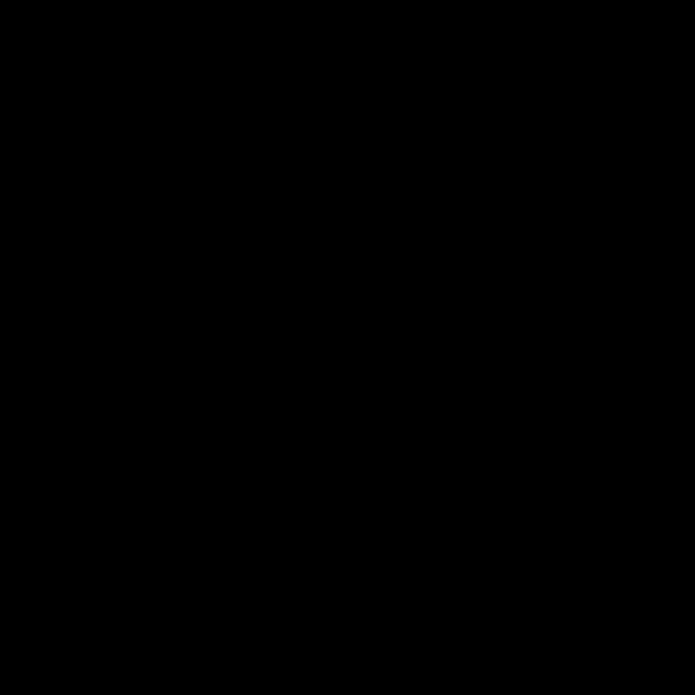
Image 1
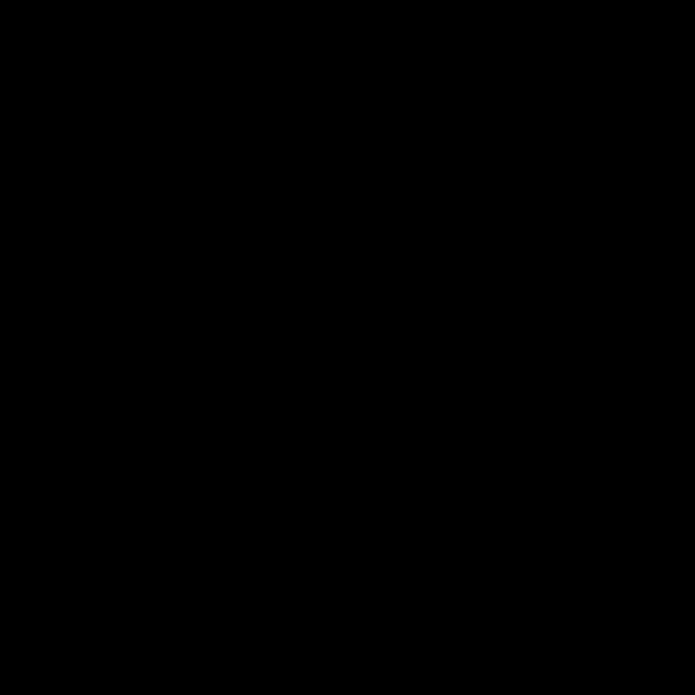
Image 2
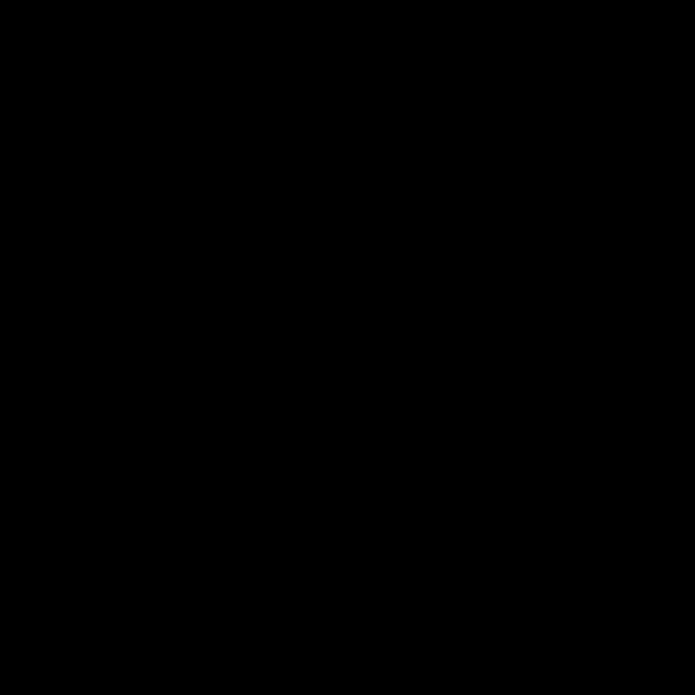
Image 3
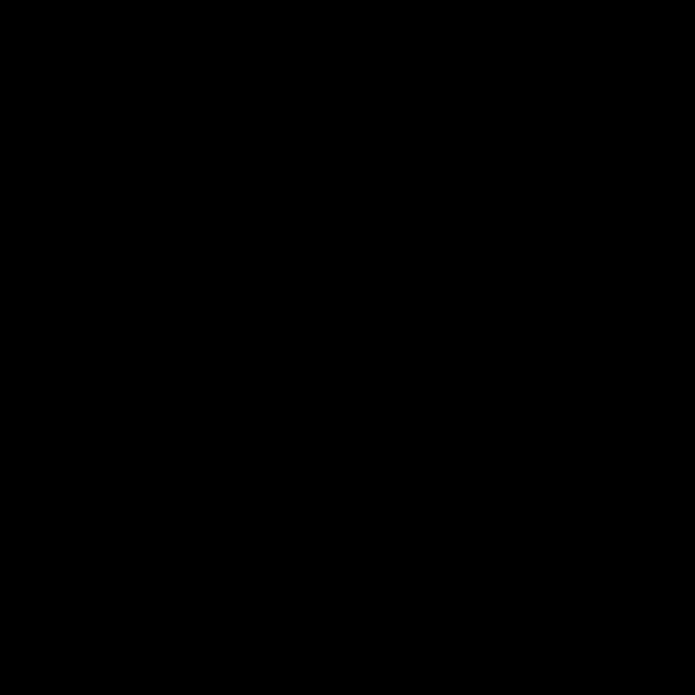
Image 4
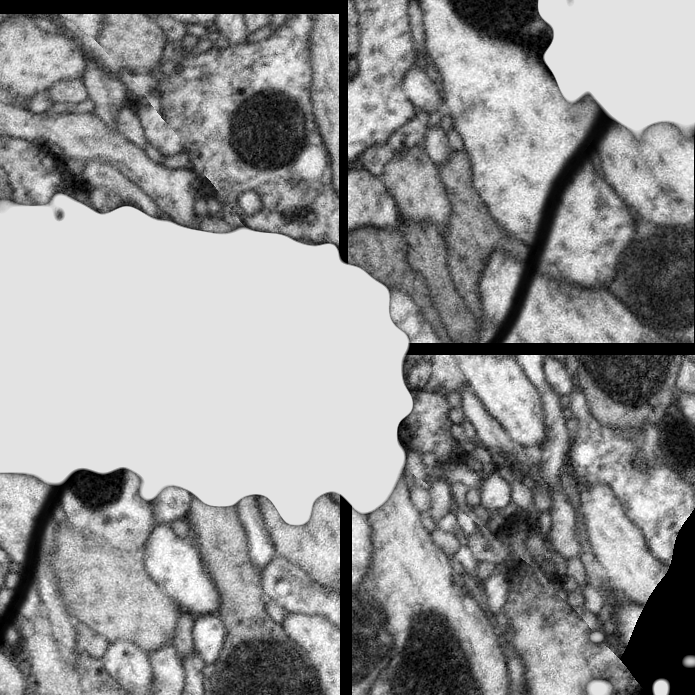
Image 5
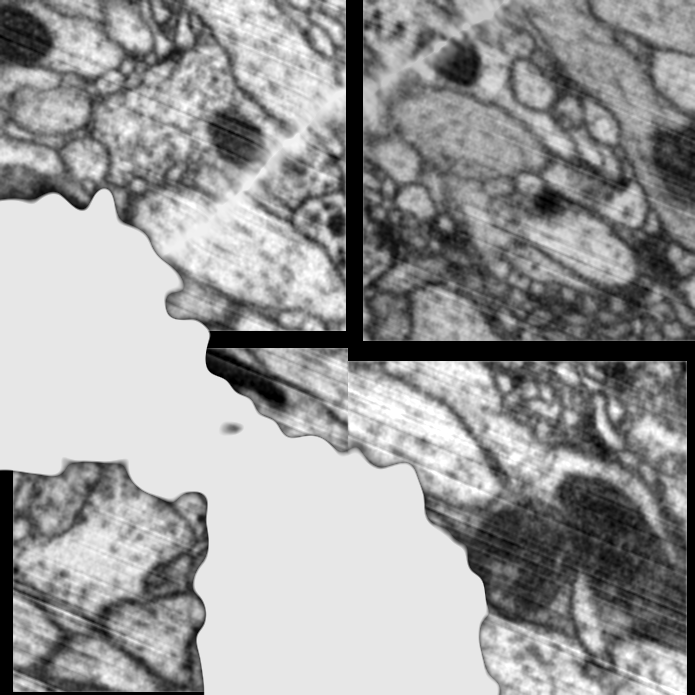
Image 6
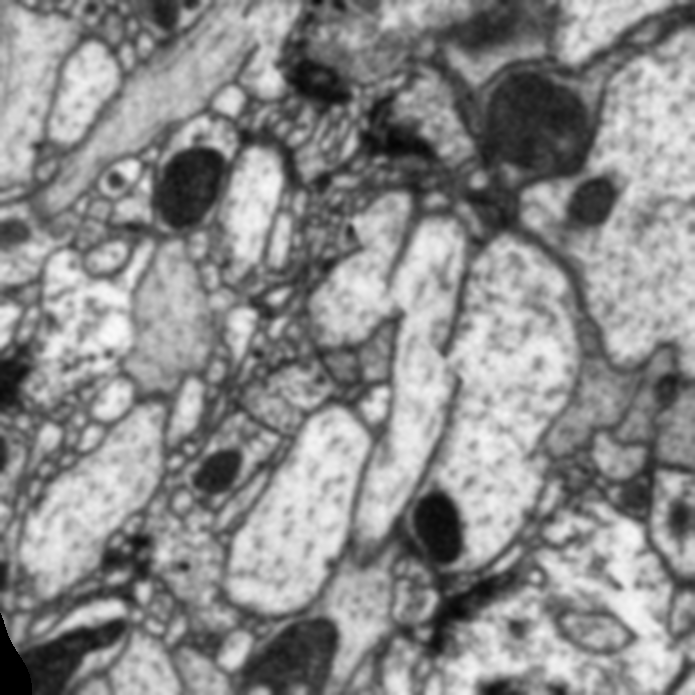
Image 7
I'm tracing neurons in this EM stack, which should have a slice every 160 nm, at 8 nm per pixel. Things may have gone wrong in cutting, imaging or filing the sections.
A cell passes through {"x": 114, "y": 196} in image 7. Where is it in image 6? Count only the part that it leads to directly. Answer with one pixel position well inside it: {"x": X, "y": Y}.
{"x": 603, "y": 125}

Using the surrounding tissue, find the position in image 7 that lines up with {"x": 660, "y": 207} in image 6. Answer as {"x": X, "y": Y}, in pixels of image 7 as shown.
{"x": 207, "y": 95}

